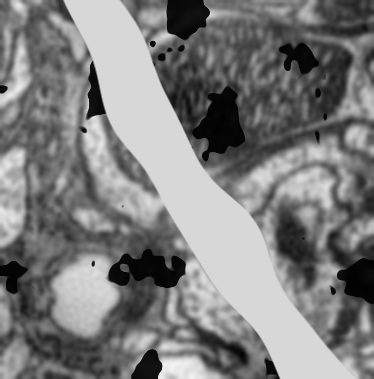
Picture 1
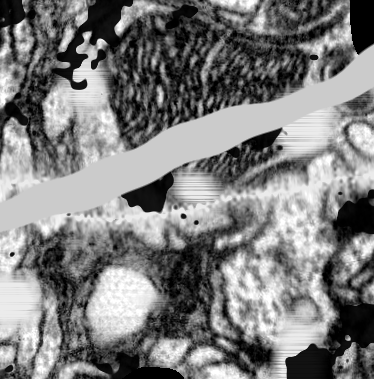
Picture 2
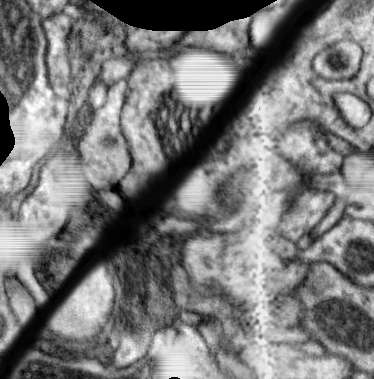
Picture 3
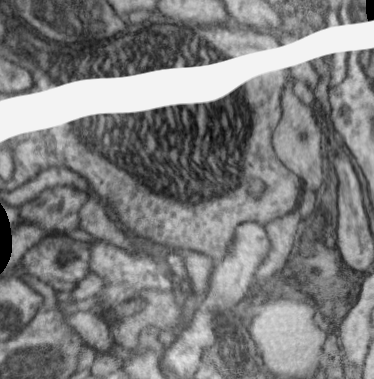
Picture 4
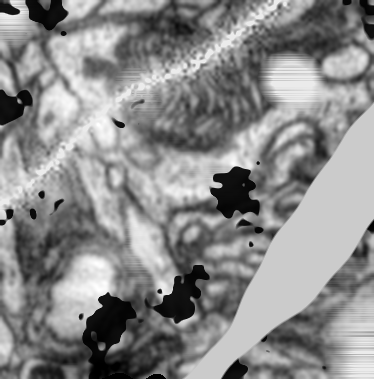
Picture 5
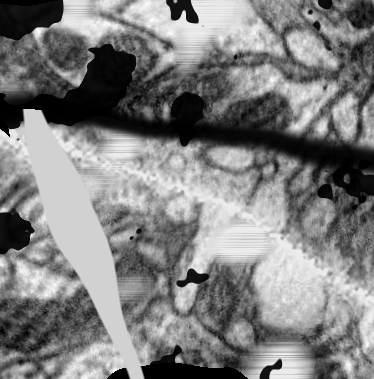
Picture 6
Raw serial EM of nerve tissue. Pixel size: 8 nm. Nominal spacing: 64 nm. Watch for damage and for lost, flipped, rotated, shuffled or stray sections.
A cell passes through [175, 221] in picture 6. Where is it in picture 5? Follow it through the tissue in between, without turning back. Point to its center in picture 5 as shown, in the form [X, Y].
[191, 236]

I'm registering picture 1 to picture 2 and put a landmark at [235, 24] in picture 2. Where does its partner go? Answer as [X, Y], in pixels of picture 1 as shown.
[271, 18]

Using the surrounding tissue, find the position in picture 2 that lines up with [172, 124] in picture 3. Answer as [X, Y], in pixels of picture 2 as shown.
[121, 74]

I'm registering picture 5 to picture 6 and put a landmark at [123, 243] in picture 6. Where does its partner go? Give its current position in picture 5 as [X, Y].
[243, 266]

